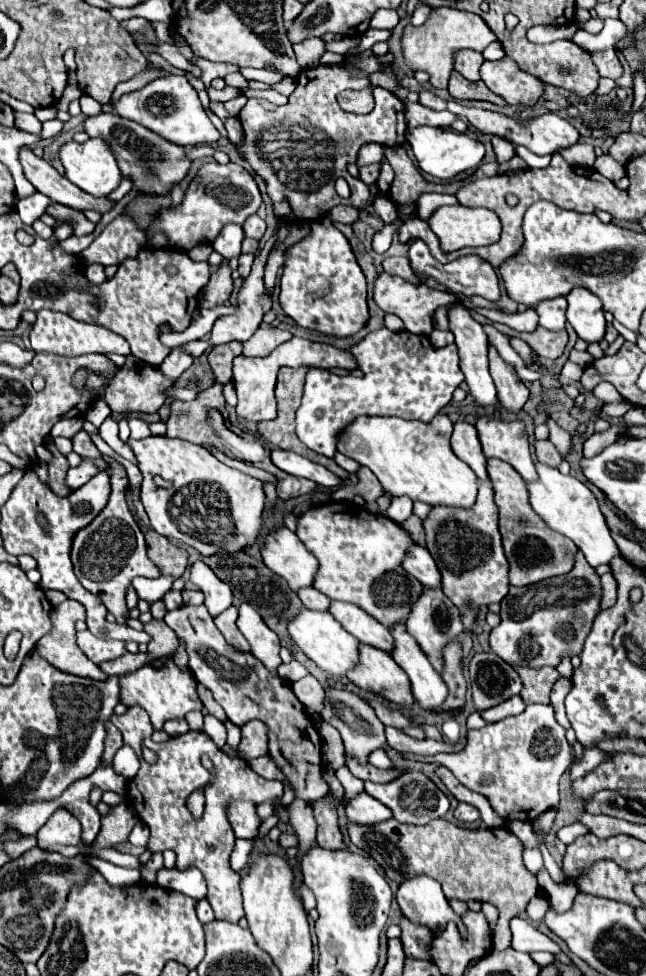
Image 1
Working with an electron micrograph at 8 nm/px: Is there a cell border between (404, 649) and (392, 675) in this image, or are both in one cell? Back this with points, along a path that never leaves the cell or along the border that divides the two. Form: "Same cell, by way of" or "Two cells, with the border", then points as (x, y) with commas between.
Two cells, with the border (392, 655), (396, 664), (399, 664), (399, 667), (408, 675), (409, 683), (413, 687), (415, 703)

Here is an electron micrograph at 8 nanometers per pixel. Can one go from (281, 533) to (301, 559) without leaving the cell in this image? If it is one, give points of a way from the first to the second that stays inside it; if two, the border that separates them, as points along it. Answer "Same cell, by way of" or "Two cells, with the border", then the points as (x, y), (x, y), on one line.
Same cell, by way of (288, 546)

